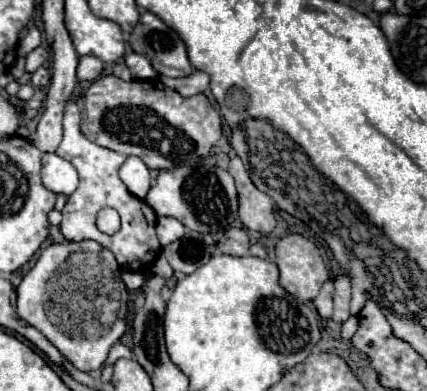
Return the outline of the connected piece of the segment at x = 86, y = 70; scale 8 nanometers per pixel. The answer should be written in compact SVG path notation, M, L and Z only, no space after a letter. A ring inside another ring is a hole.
M92 55L80 57L80 63L78 63L78 79L80 81L94 81L102 75L102 71L104 71L104 63L98 57L92 57Z

